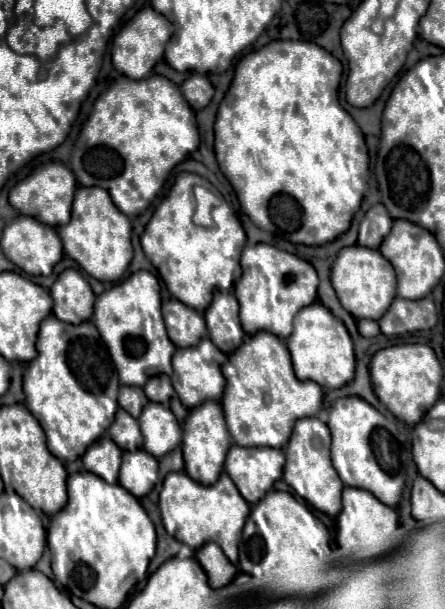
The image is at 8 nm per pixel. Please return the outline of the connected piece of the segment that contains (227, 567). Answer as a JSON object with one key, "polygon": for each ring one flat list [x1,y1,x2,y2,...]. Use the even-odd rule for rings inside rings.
{"polygon":[[204,544,196,550,194,558,208,574,208,584,212,588,222,588,230,584,238,572,238,568,224,556,224,552,220,552,218,544]]}

